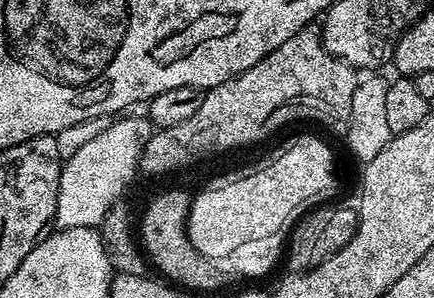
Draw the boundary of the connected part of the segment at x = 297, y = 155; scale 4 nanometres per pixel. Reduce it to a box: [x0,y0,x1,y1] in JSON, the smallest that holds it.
[188,137,336,277]

